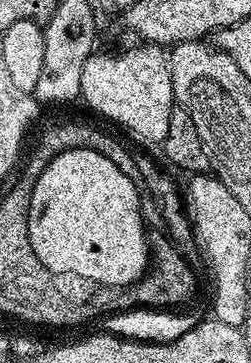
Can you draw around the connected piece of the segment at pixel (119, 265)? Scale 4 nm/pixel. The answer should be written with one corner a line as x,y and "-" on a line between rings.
69,147
51,159
32,187
28,239
46,269
121,287
139,281
150,263
148,225
142,220
139,190
110,159
87,147

